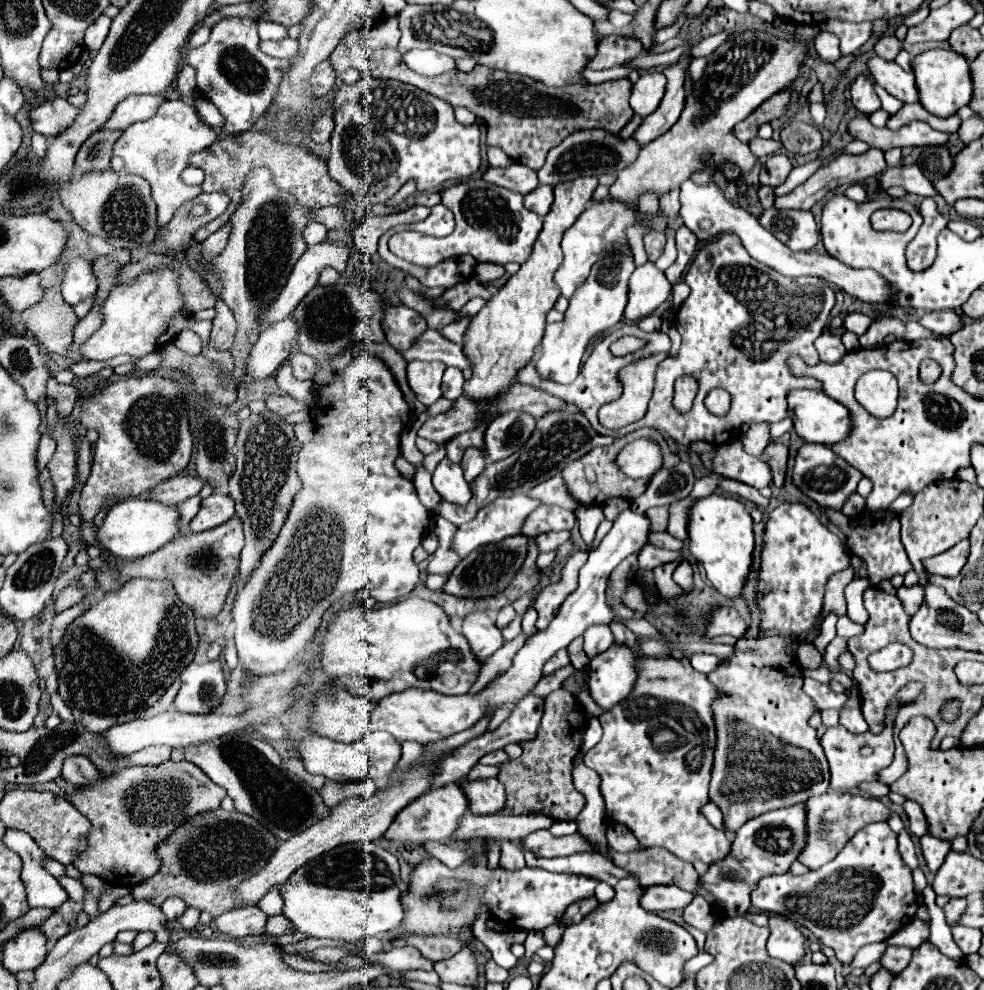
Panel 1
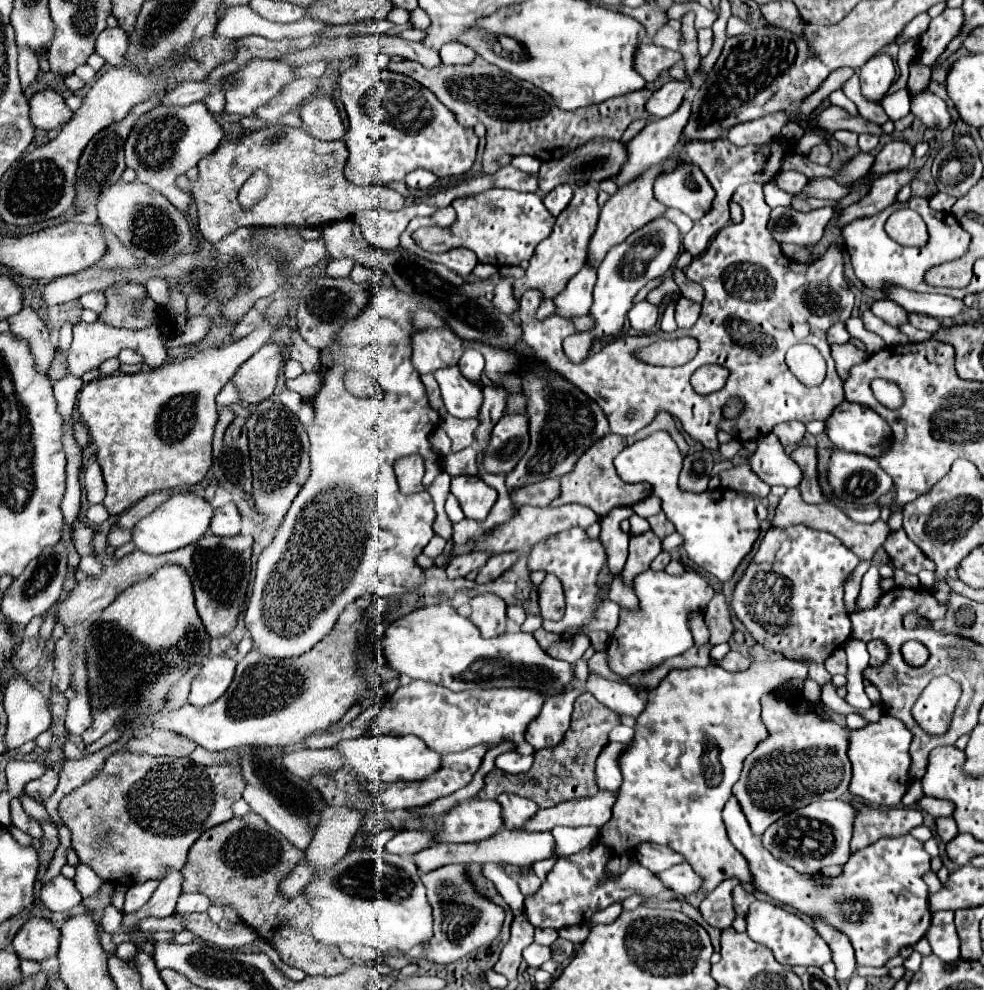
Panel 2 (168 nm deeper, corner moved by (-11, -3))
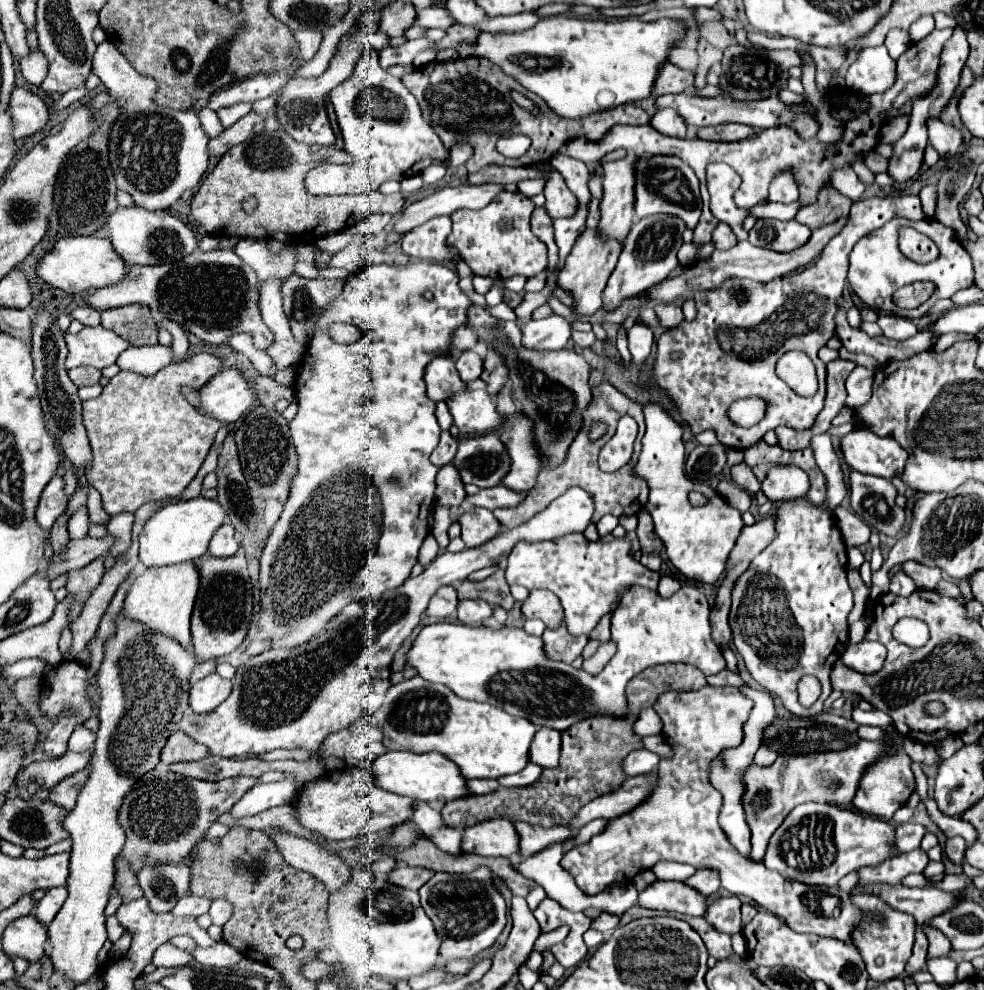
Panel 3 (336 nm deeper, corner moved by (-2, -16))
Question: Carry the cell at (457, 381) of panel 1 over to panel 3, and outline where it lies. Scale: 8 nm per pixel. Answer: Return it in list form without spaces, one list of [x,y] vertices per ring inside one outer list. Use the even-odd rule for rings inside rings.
[[[473,350],[461,352],[461,356],[457,358],[457,372],[465,382],[479,378],[483,372],[483,358]]]

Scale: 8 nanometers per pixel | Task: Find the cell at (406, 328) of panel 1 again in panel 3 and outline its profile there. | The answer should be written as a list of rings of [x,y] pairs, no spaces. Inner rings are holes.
[[[453,356],[435,358],[425,370],[425,384],[427,384],[427,396],[435,402],[449,400],[455,392],[461,392],[467,388],[463,380],[459,382]]]

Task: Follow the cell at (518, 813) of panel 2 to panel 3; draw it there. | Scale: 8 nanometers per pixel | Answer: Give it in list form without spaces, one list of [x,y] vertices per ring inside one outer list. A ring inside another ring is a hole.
[[[513,822],[513,824],[521,836],[519,846],[521,846],[523,856],[533,856],[535,852],[541,852],[543,848],[551,844],[565,844],[567,840],[573,840],[577,832],[577,828],[571,828],[571,826],[543,828],[529,822]]]

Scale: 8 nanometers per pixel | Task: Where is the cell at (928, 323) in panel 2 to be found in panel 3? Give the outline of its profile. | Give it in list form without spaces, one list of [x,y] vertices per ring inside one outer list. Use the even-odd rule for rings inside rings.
[[[881,314],[877,324],[883,330],[883,336],[893,338],[893,340],[907,340],[919,332],[917,326],[909,318],[895,316],[895,314]]]

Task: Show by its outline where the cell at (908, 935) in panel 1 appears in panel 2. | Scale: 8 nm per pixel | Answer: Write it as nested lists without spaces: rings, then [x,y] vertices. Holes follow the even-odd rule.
[[[932,925],[928,929],[926,939],[932,947],[932,953],[938,955],[940,959],[952,961],[960,957],[960,943],[954,925]]]

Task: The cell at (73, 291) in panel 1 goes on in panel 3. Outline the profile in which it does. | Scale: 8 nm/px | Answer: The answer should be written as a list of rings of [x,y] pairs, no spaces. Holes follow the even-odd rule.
[[[79,306],[79,308],[75,308],[73,312],[73,318],[75,320],[79,320],[81,324],[85,324],[85,326],[97,326],[101,320],[99,320],[99,310],[95,310],[95,308],[91,308],[91,306]]]

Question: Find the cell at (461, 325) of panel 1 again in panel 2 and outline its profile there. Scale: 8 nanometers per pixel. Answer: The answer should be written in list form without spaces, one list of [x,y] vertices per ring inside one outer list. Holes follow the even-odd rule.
[[[502,281],[496,285],[492,303],[500,313],[510,313],[516,309],[516,301],[512,297],[512,281]]]

